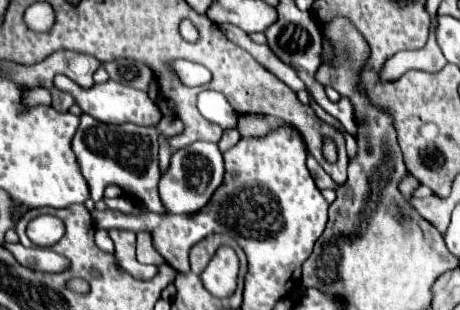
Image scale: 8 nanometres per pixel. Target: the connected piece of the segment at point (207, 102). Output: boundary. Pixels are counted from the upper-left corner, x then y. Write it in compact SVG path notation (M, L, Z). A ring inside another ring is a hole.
M203 91L203 93L199 93L197 107L199 107L199 113L207 121L217 123L223 131L237 127L237 113L231 109L225 95L221 95L217 91ZM223 121L225 121L225 125L223 125Z

